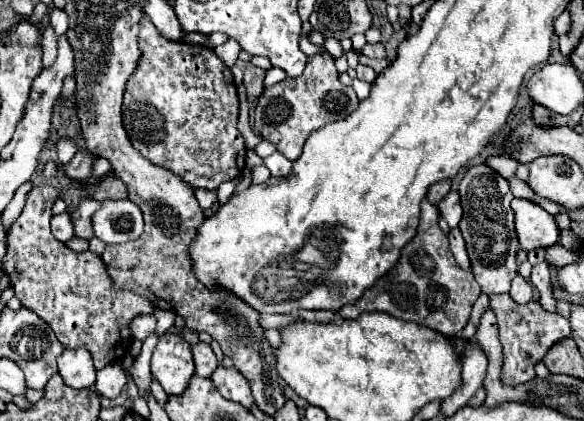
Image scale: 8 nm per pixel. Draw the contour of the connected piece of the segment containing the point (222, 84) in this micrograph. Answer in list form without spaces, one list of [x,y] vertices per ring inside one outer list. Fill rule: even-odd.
[[[147,17],[141,23],[139,41],[141,59],[127,81],[123,101],[123,127],[133,147],[153,165],[171,169],[193,189],[217,189],[221,183],[239,177],[245,169],[245,143],[237,129],[239,97],[231,69],[209,47],[187,45],[161,37]]]

